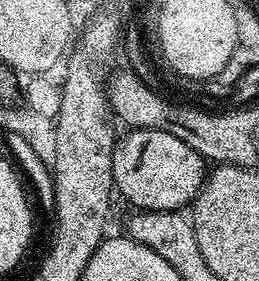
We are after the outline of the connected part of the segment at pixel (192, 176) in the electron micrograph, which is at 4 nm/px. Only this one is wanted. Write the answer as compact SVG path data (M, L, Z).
M132 129L125 137L123 134L117 140L116 150L112 156L112 180L119 196L121 193L137 210L171 209L180 211L185 208L183 205L191 206L195 202L196 194L200 192L206 180L206 162L198 151L194 151L194 147L182 143L182 139L178 139L166 131Z

